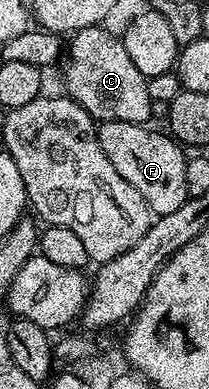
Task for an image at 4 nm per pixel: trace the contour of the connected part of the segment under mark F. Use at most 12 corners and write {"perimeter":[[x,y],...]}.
{"perimeter":[[105,121],[112,169],[155,216],[187,201],[187,156],[169,134]]}

